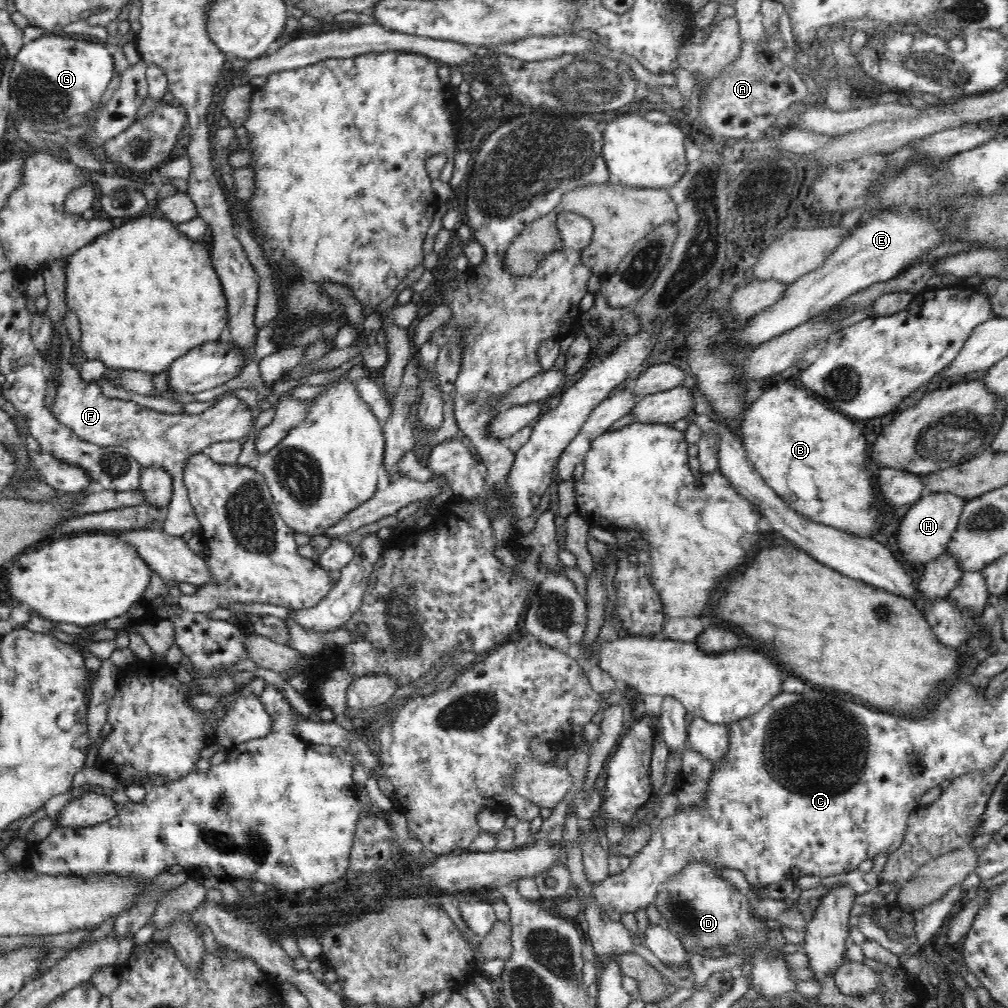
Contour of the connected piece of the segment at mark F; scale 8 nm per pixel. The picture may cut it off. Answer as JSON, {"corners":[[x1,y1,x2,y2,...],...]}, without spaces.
{"corners":[[62,361,59,367,61,381,51,410,56,420,72,429,74,435,84,442,101,447,125,446,141,467,157,465,168,471,173,479,173,496,164,518,166,533,180,538,192,534,192,541,187,543,188,547,196,554,205,556,208,547,205,547,202,541,201,525,183,482,185,465,190,456,197,452,208,451,214,442,222,440,242,442,256,422,256,418,252,417,250,406,231,394,222,397,202,414,160,413,133,401,107,398,96,382,84,381,80,377,80,370,74,369,72,364]]}

